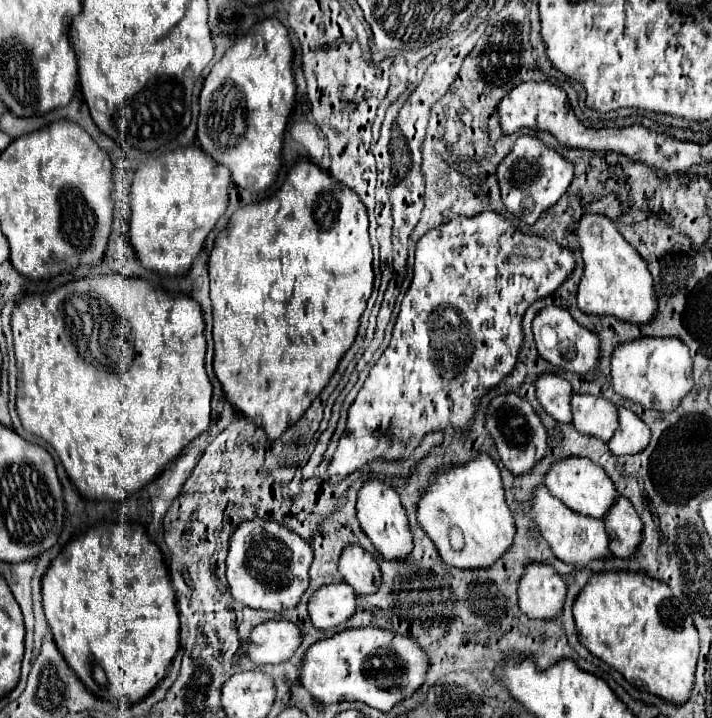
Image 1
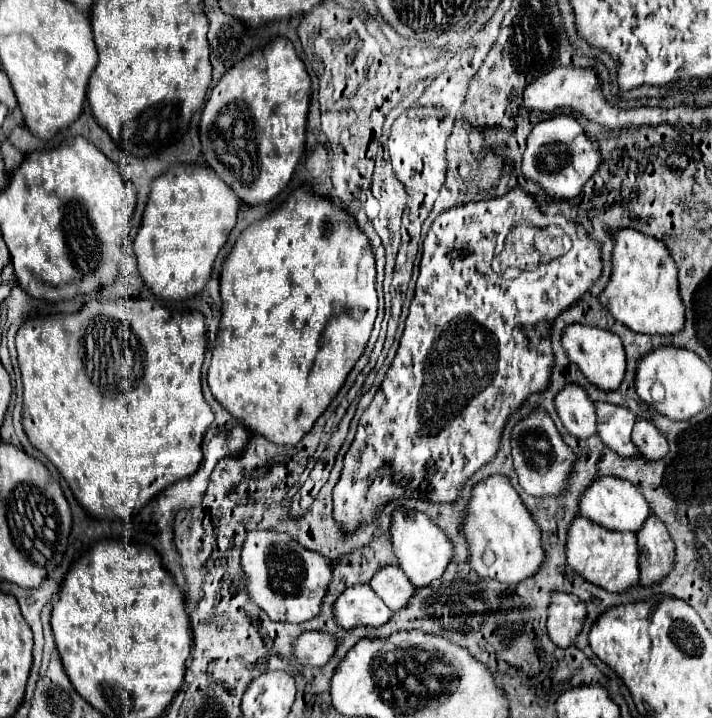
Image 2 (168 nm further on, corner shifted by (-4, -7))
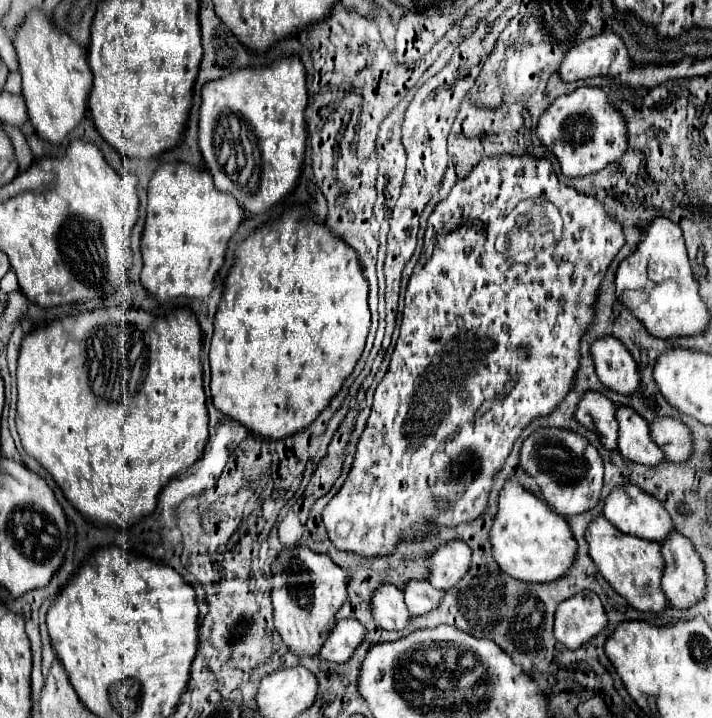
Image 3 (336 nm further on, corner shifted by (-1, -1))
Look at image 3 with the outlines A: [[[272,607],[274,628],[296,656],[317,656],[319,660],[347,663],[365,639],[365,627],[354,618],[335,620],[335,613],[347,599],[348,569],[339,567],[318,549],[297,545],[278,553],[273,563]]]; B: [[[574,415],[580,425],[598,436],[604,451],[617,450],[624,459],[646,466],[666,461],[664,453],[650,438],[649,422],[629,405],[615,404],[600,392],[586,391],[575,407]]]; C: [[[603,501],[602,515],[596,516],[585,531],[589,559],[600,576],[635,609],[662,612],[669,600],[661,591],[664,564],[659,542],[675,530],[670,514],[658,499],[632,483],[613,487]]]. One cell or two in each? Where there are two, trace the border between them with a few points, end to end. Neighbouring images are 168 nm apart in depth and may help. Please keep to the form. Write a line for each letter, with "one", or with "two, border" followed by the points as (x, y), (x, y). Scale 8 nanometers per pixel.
A: two, border (335, 620), (318, 649), (318, 656)
B: two, border (615, 404), (614, 417), (616, 422), (617, 449)
C: two, border (602, 514), (617, 530), (658, 542)

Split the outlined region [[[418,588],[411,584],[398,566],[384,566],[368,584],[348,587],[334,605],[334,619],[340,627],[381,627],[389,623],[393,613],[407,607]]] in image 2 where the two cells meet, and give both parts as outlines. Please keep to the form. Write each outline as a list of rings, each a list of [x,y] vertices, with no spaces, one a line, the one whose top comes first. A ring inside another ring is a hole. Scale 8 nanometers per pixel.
[[[384,566],[368,583],[392,611],[407,607],[418,589],[398,566]]]
[[[368,584],[348,587],[334,605],[334,619],[345,629],[385,626],[393,613]]]

